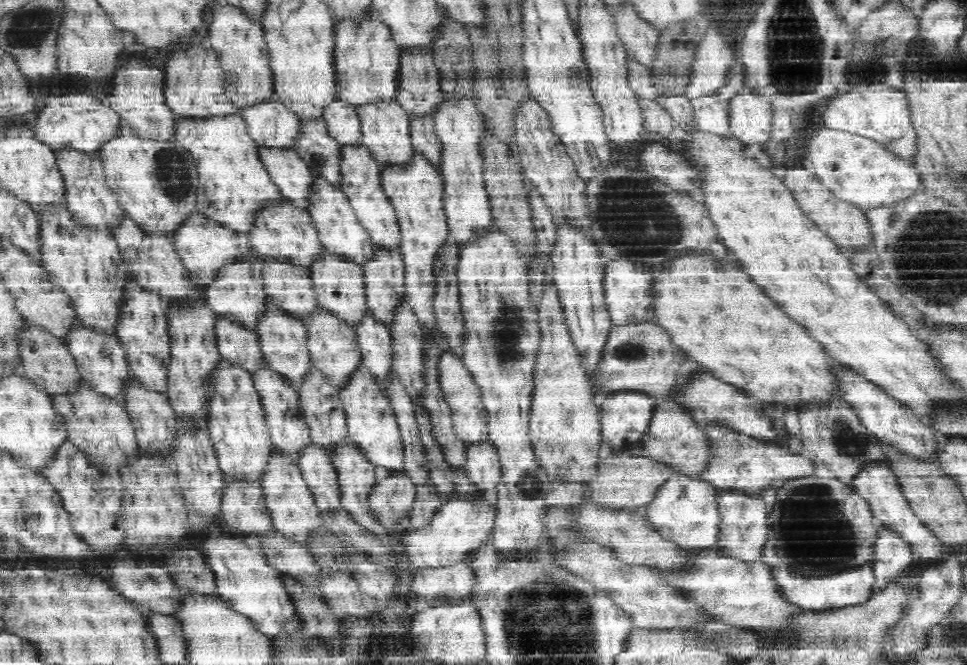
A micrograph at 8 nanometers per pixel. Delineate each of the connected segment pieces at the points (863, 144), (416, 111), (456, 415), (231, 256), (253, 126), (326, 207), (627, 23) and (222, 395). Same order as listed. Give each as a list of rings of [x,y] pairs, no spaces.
[[[821,126],[813,136],[809,134],[804,140],[803,166],[811,167],[822,179],[824,185],[830,187],[838,198],[854,202],[862,208],[876,208],[884,204],[898,204],[924,188],[922,174],[914,162],[898,156],[884,143],[862,135],[855,135],[842,130]]]
[[[404,49],[400,80],[396,100],[411,120],[434,117],[441,106],[447,104],[441,74],[430,51]]]
[[[447,348],[439,355],[437,368],[439,370],[437,381],[442,389],[444,400],[450,407],[453,430],[457,438],[464,442],[465,446],[487,441],[489,438],[488,411],[482,403],[482,389],[476,384],[472,372],[466,367],[465,360],[459,352]]]
[[[198,212],[192,213],[190,218],[184,222],[173,243],[182,262],[188,267],[192,280],[198,285],[209,285],[216,282],[220,270],[226,266],[254,262],[258,258],[265,260],[250,242],[250,233],[232,230],[230,227],[206,218]]]
[[[276,98],[240,114],[246,119],[250,136],[262,148],[296,149],[296,142],[302,136],[302,122]]]
[[[316,175],[314,182],[314,194],[312,194],[312,206],[308,212],[314,219],[320,241],[324,243],[325,252],[334,254],[352,264],[364,265],[374,260],[378,251],[374,241],[370,238],[368,231],[363,228],[358,220],[350,199],[341,188],[326,182]]]
[[[620,6],[613,19],[617,35],[627,50],[627,58],[650,68],[658,58],[661,33],[640,18],[631,6]]]
[[[225,365],[214,373],[214,400],[208,418],[209,438],[216,447],[216,454],[228,484],[260,484],[266,476],[272,454],[277,452],[271,442],[270,428],[262,397],[254,386],[253,374]]]

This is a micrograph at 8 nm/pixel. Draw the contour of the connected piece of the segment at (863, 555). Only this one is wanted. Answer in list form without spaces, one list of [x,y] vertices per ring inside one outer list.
[[[814,475],[786,481],[776,490],[775,502],[769,510],[770,528],[778,536],[776,550],[790,565],[791,571],[803,576],[830,576],[850,568],[872,564],[874,540],[878,538],[878,530],[870,516],[870,504],[836,477],[821,478]]]

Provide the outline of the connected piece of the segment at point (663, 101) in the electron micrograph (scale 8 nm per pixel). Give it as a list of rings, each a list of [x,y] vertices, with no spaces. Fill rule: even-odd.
[[[660,94],[655,101],[669,112],[673,120],[673,128],[684,130],[690,136],[694,132],[700,131],[696,122],[692,101],[686,95],[666,96]]]

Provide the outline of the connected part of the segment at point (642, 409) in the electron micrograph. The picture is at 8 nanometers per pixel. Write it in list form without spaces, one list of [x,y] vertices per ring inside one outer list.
[[[616,391],[599,406],[601,437],[613,451],[629,451],[643,447],[649,436],[650,422],[659,401],[652,395],[642,391]]]

